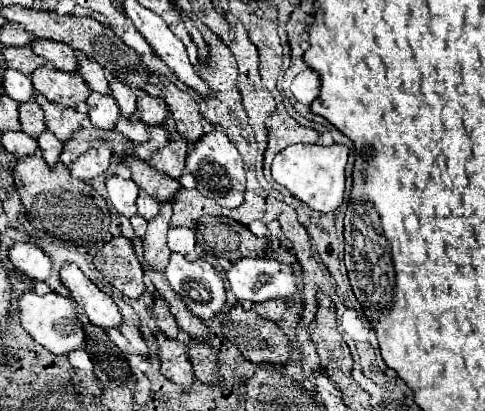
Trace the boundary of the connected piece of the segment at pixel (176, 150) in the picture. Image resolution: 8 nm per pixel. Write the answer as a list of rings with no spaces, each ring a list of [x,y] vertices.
[[[162,123],[162,127],[166,127],[166,131],[170,135],[170,143],[152,155],[150,167],[166,173],[168,177],[178,179],[180,173],[182,173],[182,169],[184,169],[188,141],[182,135],[178,135],[178,131],[172,129],[168,123]]]

